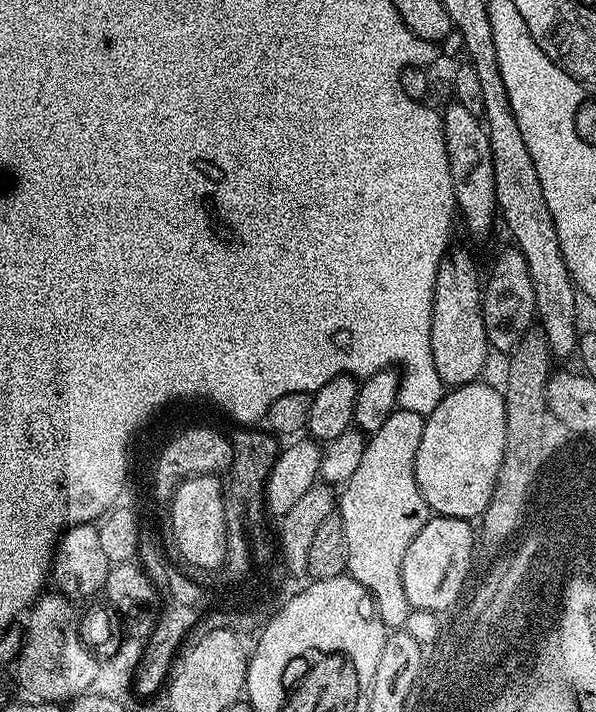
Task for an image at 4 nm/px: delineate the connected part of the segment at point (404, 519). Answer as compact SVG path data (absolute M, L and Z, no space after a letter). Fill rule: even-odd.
M405 408L396 411L382 422L382 428L367 437L367 444L361 462L354 474L343 485L338 496L338 519L344 527L344 554L347 575L353 576L362 587L372 595L381 620L389 629L396 630L404 625L410 611L406 602L406 592L402 590L402 558L418 530L430 519L428 503L416 485L416 451L422 438L425 417Z

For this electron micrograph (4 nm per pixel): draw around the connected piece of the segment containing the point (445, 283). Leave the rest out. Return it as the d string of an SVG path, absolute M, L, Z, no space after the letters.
M455 248L445 252L438 262L430 322L430 350L434 354L434 370L446 386L479 381L484 359L490 353L484 329L484 311L480 308L482 280L476 277L476 264L471 256Z

